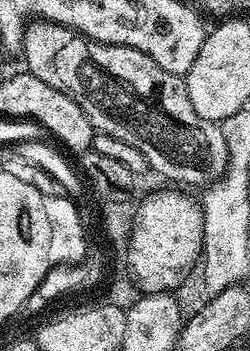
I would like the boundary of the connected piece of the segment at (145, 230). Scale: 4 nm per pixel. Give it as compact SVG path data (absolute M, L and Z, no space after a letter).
M184 190L157 191L150 199L137 203L137 211L134 213L133 230L129 237L127 258L128 274L142 293L147 295L163 295L176 292L187 278L187 273L195 267L195 263L203 259L205 242L203 241L203 221L205 213L200 202L197 203L189 195L184 195Z

